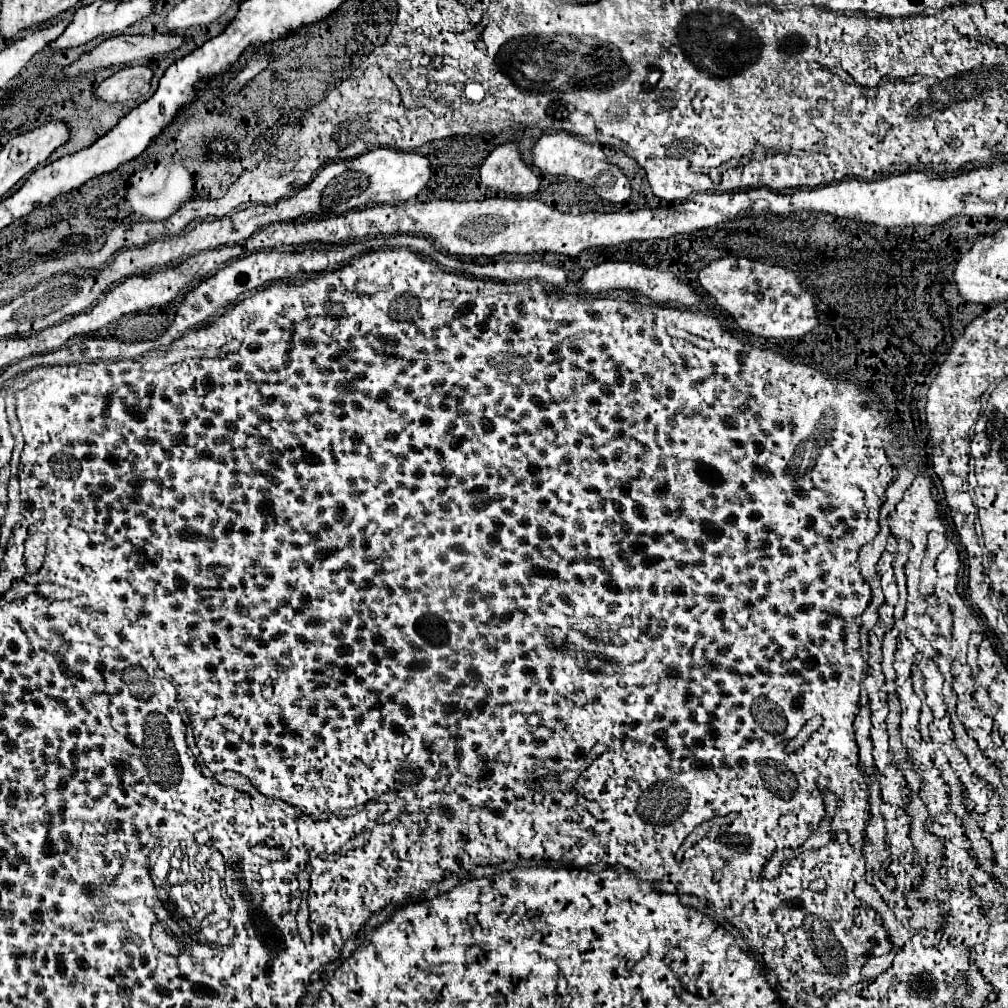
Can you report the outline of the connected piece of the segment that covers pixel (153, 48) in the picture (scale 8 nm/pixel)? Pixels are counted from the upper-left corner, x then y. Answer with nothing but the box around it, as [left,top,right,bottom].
[65,33,185,75]

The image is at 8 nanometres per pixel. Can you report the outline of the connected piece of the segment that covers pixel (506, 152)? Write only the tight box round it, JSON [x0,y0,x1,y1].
[481,141,539,197]

